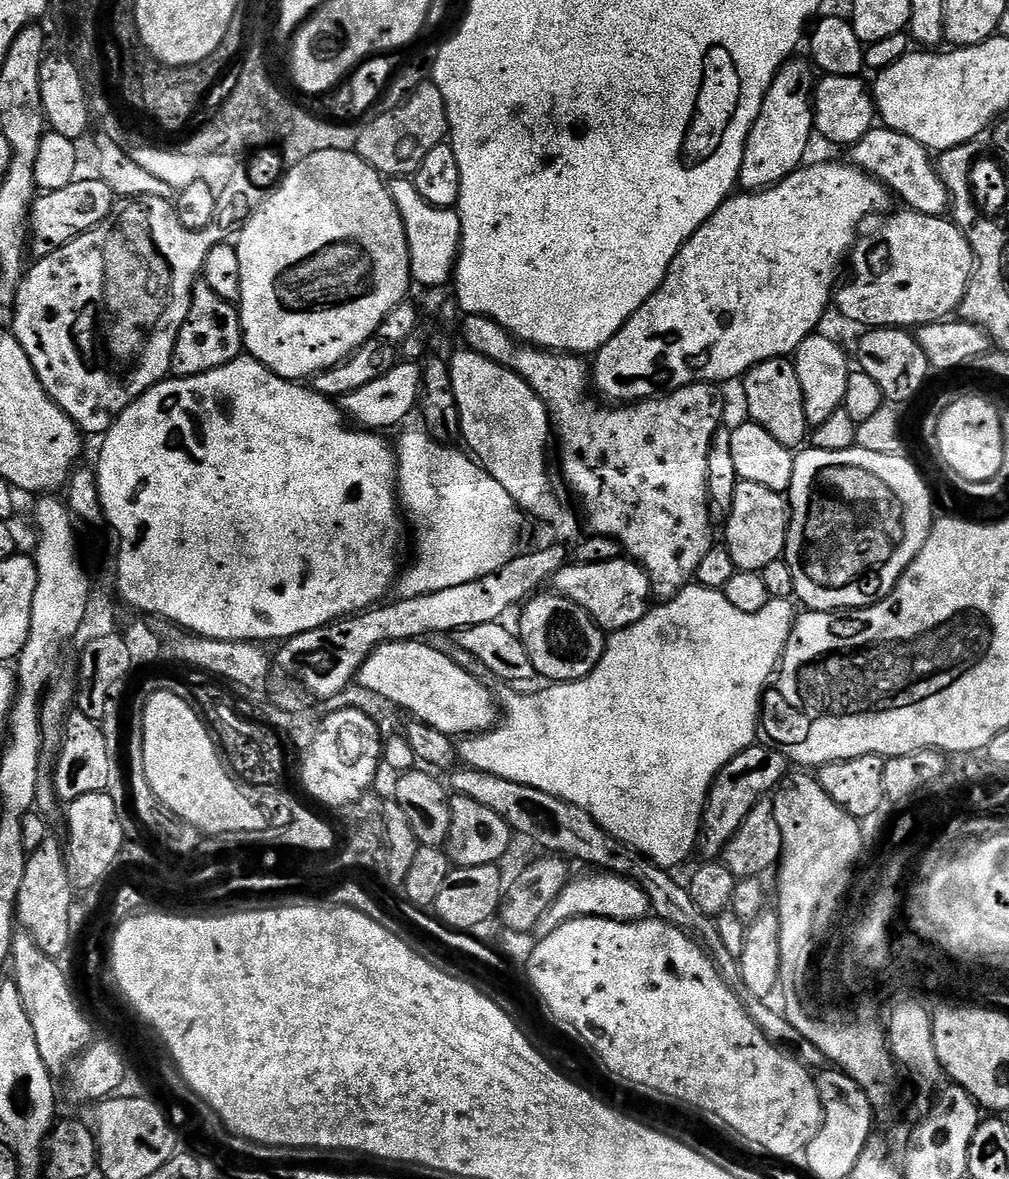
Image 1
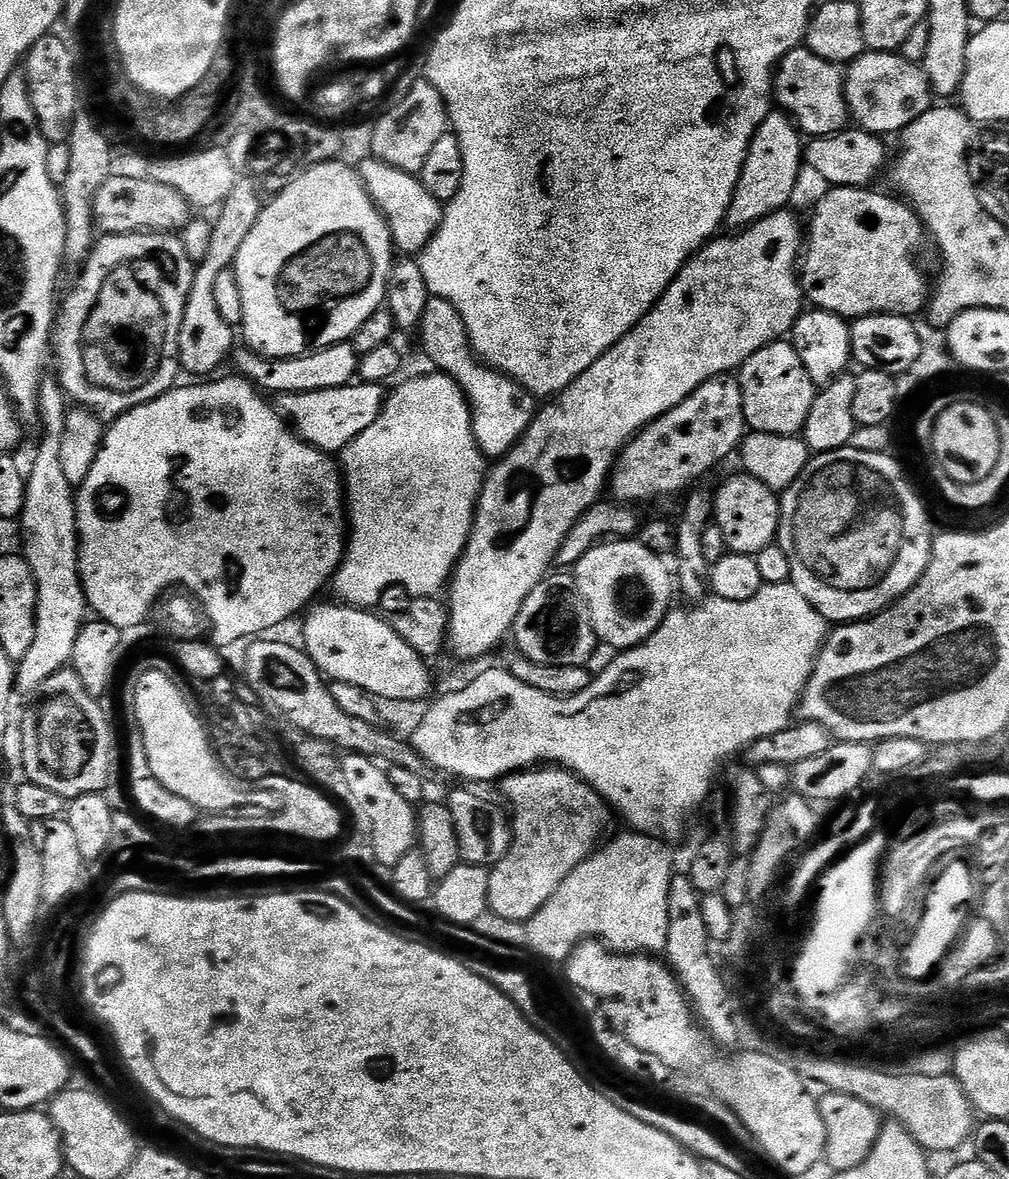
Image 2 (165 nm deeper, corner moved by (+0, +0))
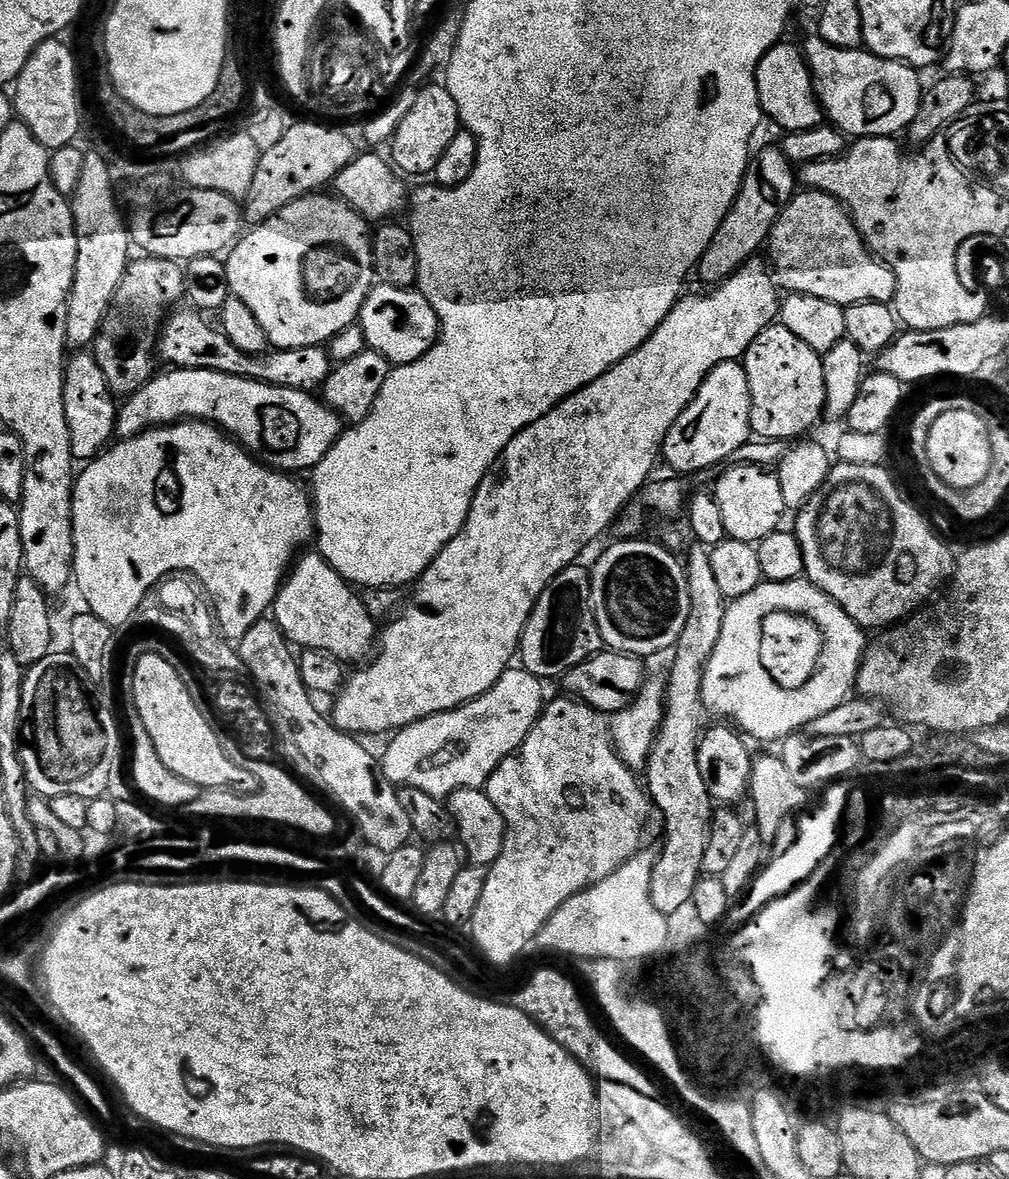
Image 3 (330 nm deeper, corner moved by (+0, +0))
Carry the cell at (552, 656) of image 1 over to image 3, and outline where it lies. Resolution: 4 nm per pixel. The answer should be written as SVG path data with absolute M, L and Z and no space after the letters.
M573 566L562 570L546 586L524 627L518 660L524 671L549 682L562 678L574 666L591 660L605 647L592 609L592 573L587 567Z

